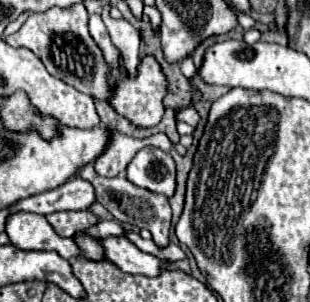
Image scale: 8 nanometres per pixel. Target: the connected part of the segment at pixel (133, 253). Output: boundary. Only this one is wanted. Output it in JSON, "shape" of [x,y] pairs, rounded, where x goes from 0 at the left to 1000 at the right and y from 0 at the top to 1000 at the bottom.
{"shape":[[[342,785],[342,791],[323,791],[323,805],[335,818],[335,851],[400,904],[503,911],[523,891],[510,851],[458,838],[406,785]]]}

